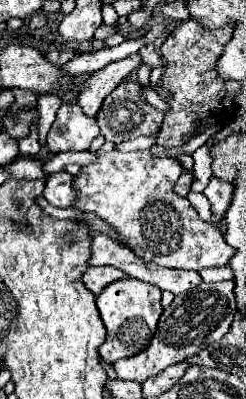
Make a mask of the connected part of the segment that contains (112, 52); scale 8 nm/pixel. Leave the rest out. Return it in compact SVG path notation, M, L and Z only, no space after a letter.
M164 19L164 23L158 23L154 25L144 37L138 37L138 39L130 39L130 41L124 41L120 43L118 47L104 47L104 49L98 49L94 53L84 53L84 55L78 55L74 57L70 63L64 65L64 71L72 73L72 75L84 75L84 73L92 73L92 71L98 71L102 67L106 67L108 63L112 61L120 61L132 53L138 53L138 49L150 41L156 41L156 37L160 37L164 33L164 29L170 25L172 21L170 19Z

